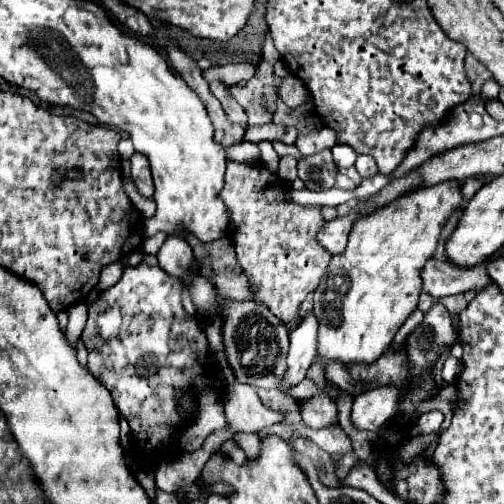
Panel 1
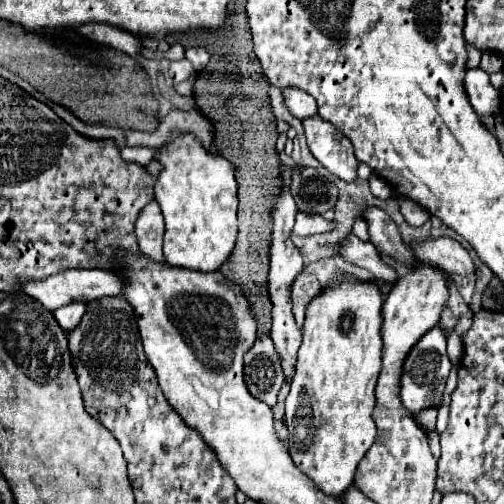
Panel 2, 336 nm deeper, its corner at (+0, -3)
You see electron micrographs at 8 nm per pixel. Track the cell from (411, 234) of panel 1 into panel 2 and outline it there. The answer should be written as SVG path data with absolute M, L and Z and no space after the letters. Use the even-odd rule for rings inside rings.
M342 278L316 296L308 310L302 328L302 346L298 350L298 370L292 380L290 394L286 398L286 426L290 430L288 448L294 464L328 496L342 498L352 486L358 462L364 458L376 438L376 426L372 410L376 404L374 388L382 368L382 294L376 284L360 282L354 278ZM350 314L352 326L344 330L342 318Z

